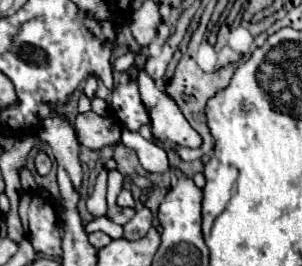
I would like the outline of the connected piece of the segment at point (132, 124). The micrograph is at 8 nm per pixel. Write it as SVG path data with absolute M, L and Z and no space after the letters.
M128 79L126 83L120 83L114 89L110 109L114 111L114 117L126 131L138 131L142 125L150 123L134 79Z

